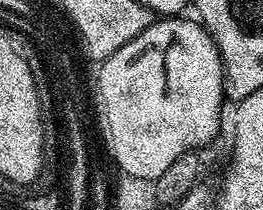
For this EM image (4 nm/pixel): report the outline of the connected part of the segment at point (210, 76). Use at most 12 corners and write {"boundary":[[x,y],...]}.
{"boundary":[[155,19],[101,61],[119,173],[154,181],[217,134],[222,59]]}

